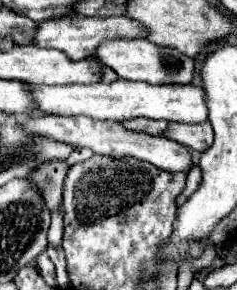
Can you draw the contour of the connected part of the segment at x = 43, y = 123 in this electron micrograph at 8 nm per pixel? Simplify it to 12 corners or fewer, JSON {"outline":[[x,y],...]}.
{"outline":[[88,116],[24,120],[40,134],[112,158],[190,172],[186,146]]}

